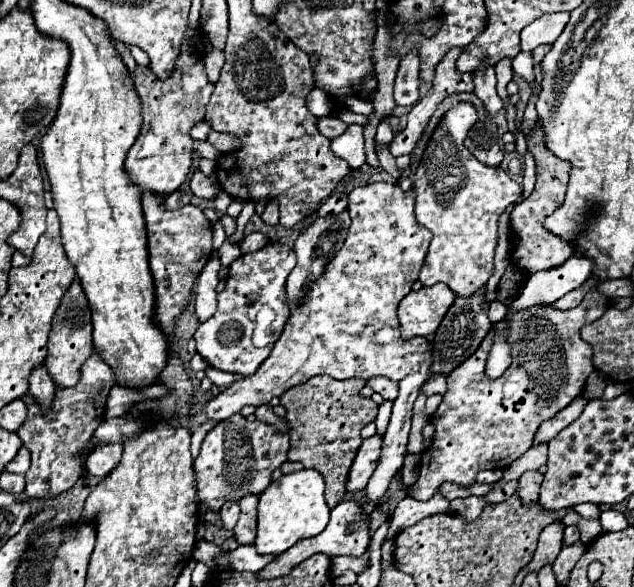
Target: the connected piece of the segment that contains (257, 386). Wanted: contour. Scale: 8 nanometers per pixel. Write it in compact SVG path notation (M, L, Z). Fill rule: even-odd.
M385 181L355 187L349 193L347 211L353 223L343 247L331 259L329 267L325 269L325 275L321 275L319 281L315 281L313 289L305 295L301 309L297 309L289 317L285 331L275 343L271 355L259 365L259 369L253 375L235 381L231 387L227 387L209 403L205 403L203 413L207 419L213 421L227 419L233 413L239 413L245 405L255 405L255 407L265 405L273 397L279 397L289 387L305 383L315 375L331 375L335 379L351 379L351 377L369 379L375 375L383 375L387 379L401 381L403 377L419 369L419 361L425 349L429 348L429 340L418 336L405 341L399 335L399 323L397 323L397 305L411 291L411 285L417 281L423 259L427 255L427 247L431 243L429 229L425 229L415 221L413 201L415 201L413 191L403 193L397 183L385 183Z

